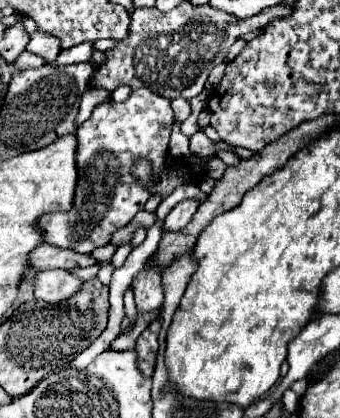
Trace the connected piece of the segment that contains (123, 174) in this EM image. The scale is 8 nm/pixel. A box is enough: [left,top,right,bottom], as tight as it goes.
[39,89,175,253]

